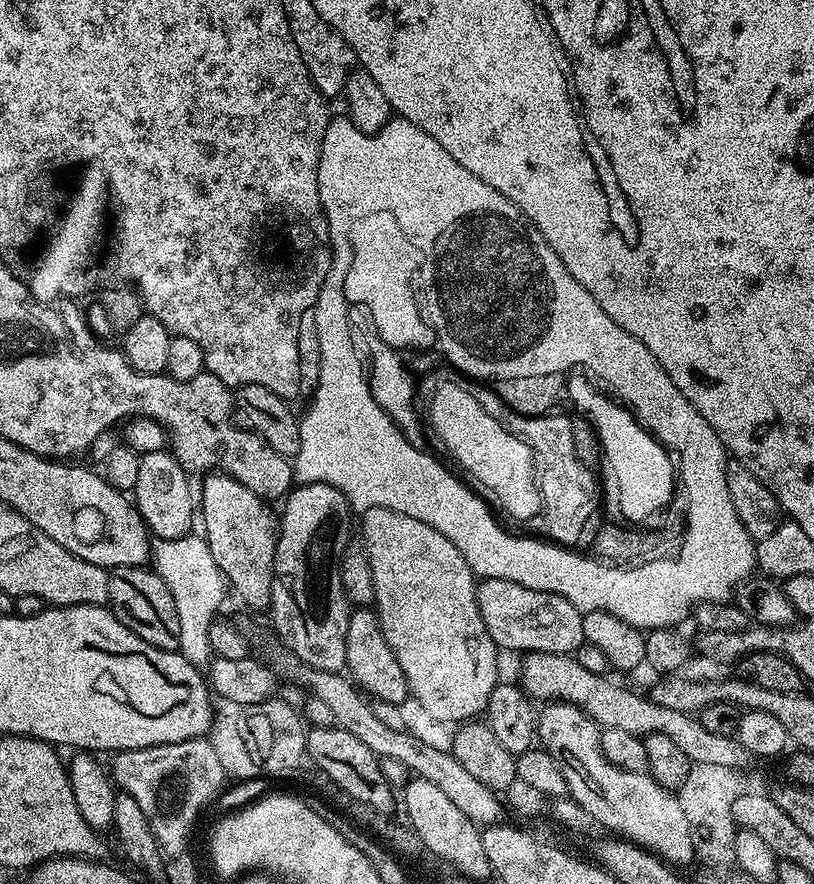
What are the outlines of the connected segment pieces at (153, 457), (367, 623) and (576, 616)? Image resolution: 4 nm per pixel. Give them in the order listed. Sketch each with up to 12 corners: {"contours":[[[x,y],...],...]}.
{"contours":[[[171,451],[141,455],[134,505],[156,540],[193,531],[194,488]],[[372,608],[346,626],[346,668],[361,693],[385,704],[410,696]],[[481,579],[497,649],[574,654],[582,613],[565,596]]]}

